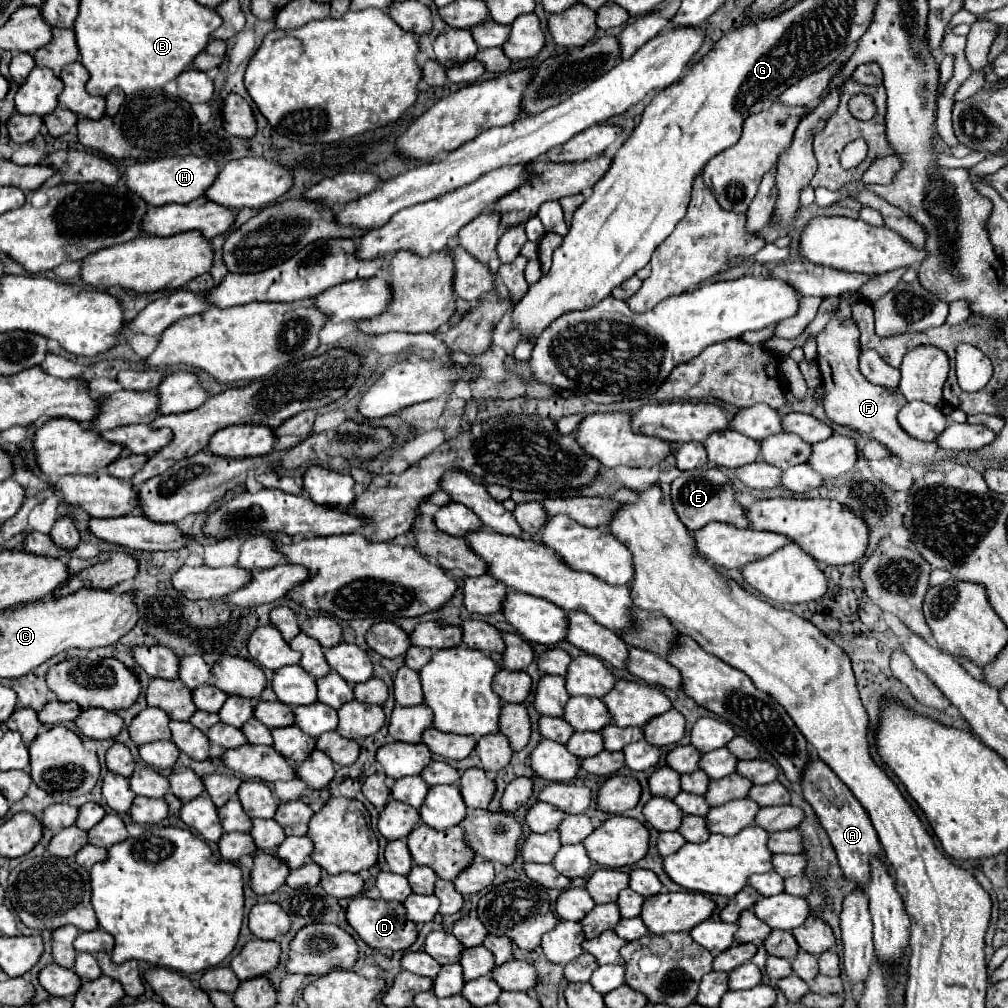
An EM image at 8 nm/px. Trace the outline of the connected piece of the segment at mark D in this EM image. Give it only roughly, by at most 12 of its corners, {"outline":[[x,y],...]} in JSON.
{"outline":[[354,897],[346,921],[374,949],[404,951],[416,923],[402,903]]}

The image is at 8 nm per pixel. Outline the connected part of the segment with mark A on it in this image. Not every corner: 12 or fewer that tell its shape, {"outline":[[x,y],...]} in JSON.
{"outline":[[818,757],[804,799],[832,841],[842,875],[866,889],[886,861],[866,809]]}

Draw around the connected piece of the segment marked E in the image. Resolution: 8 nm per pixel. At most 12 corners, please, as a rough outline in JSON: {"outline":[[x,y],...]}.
{"outline":[[720,469],[686,471],[672,483],[680,521],[748,527]]}

